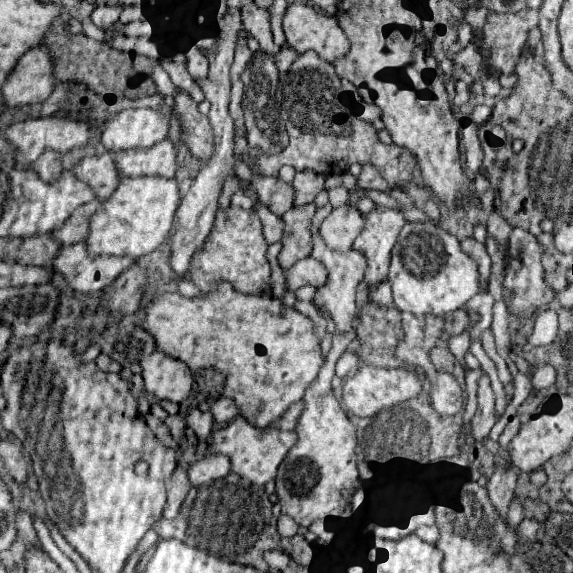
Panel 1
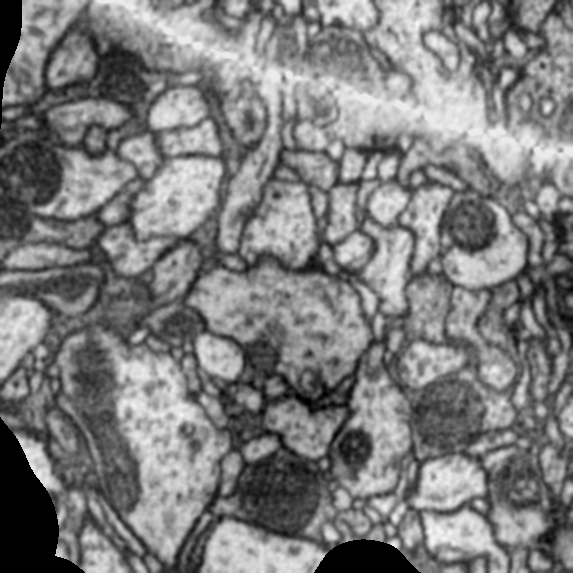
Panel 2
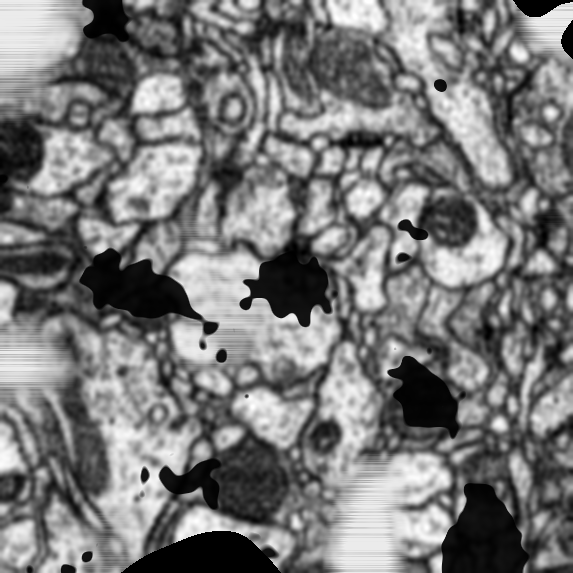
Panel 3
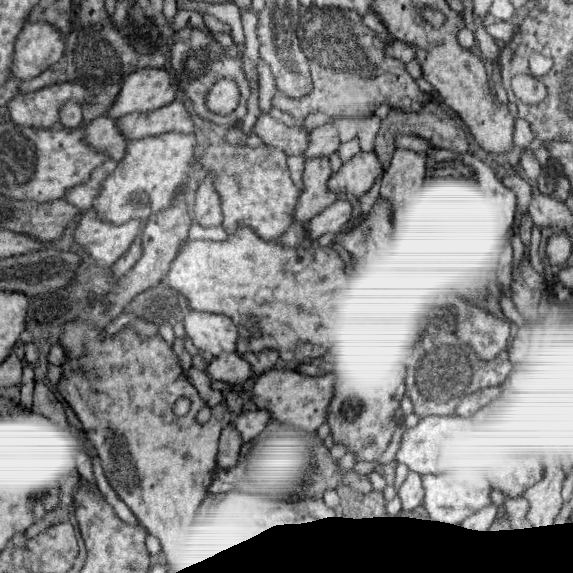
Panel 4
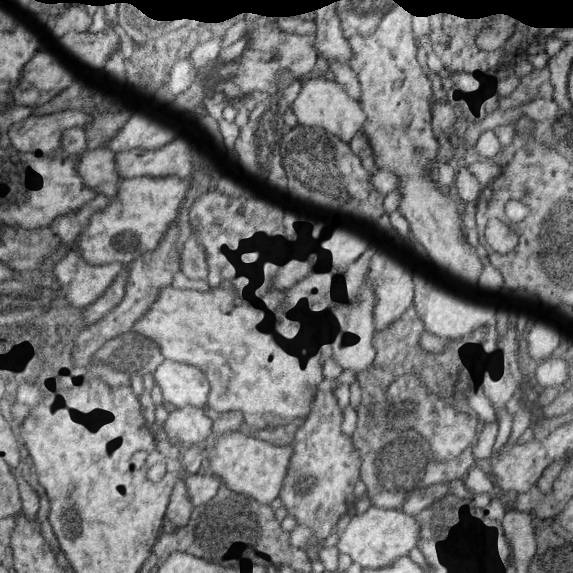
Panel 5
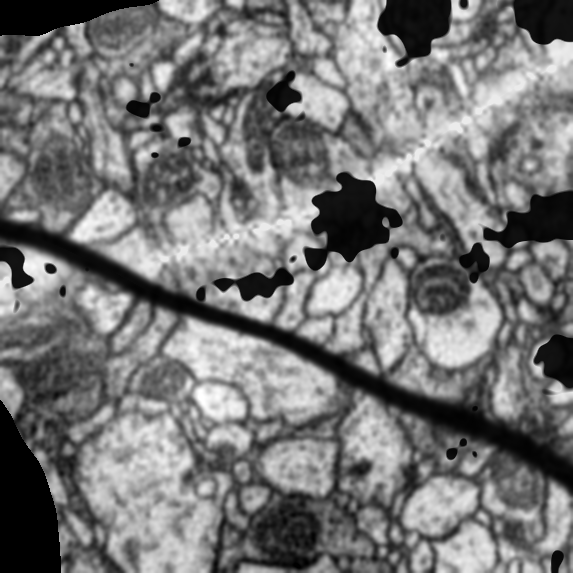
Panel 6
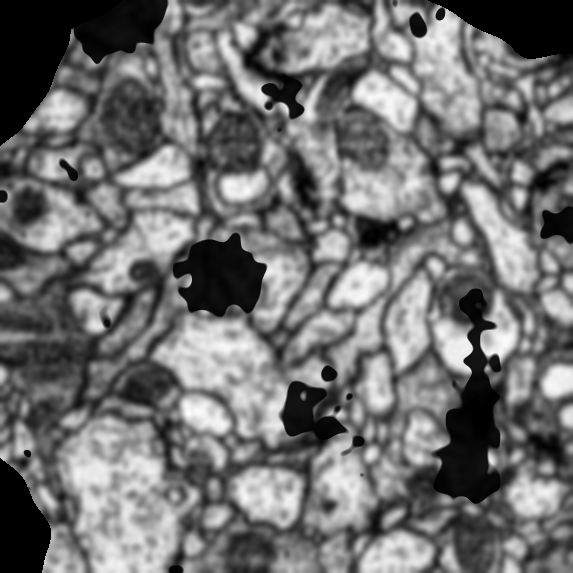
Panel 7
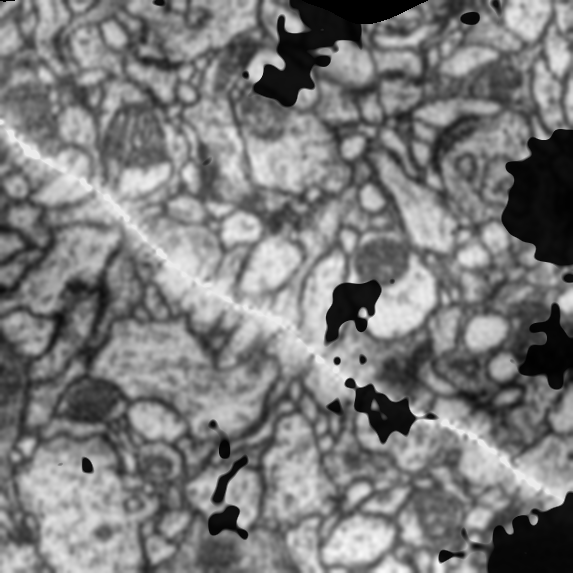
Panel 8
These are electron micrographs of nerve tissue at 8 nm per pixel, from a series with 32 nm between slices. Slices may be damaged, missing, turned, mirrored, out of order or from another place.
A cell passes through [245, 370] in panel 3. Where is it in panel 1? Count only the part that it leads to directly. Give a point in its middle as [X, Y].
[224, 410]

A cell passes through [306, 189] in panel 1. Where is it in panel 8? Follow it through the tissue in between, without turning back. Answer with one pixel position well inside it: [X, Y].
[243, 227]

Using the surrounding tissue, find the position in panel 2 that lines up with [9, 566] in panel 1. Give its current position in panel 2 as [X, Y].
[65, 547]

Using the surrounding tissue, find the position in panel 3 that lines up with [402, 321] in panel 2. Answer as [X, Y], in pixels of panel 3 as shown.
[378, 315]

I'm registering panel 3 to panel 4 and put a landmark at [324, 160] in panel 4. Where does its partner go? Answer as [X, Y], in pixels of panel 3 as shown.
[325, 184]

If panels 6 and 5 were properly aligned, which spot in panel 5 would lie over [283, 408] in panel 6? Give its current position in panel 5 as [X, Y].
[243, 402]

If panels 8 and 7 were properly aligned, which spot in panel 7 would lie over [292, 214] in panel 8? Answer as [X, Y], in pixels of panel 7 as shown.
[382, 240]

